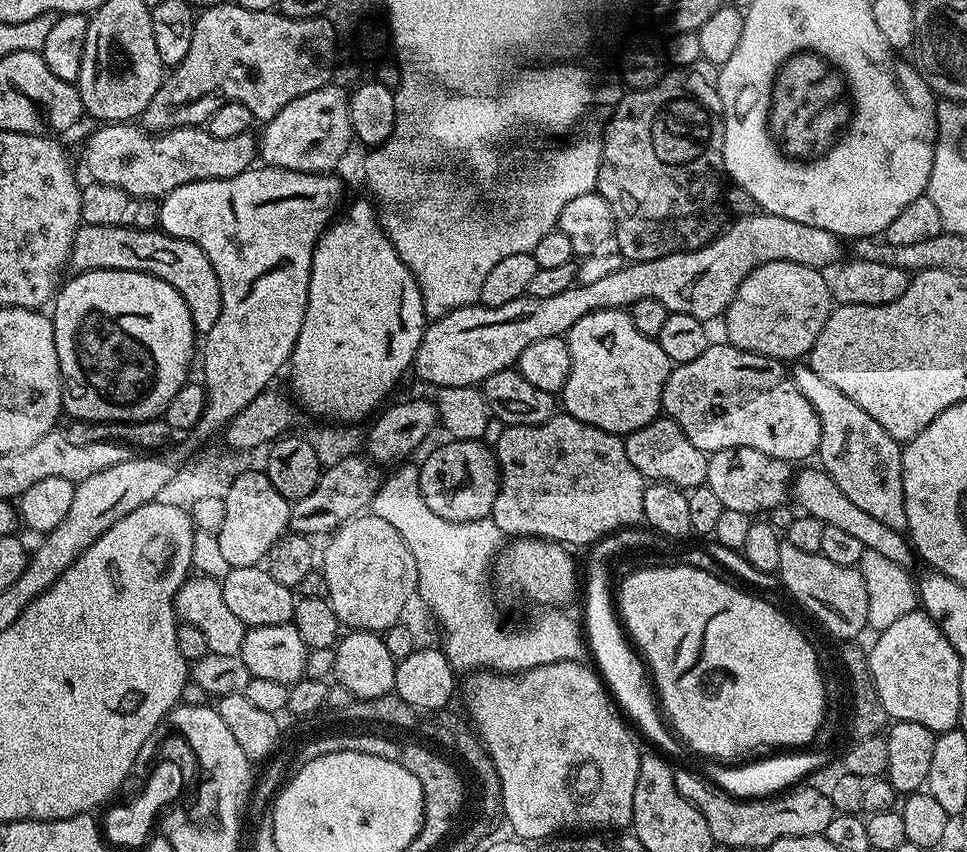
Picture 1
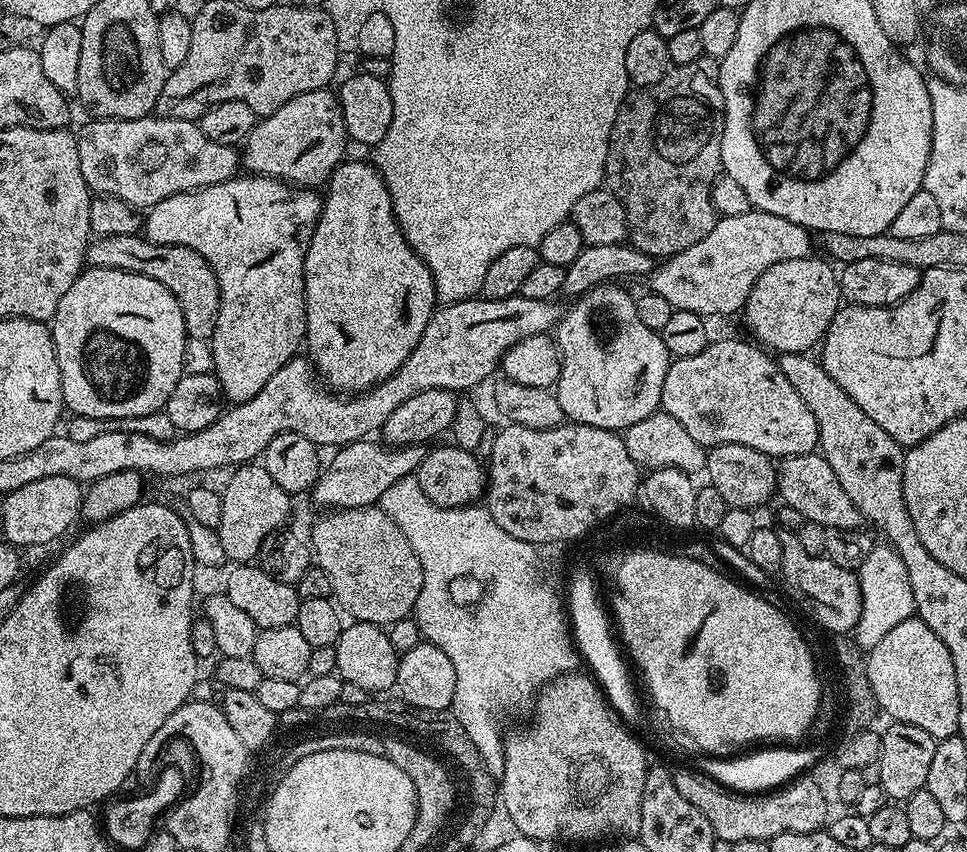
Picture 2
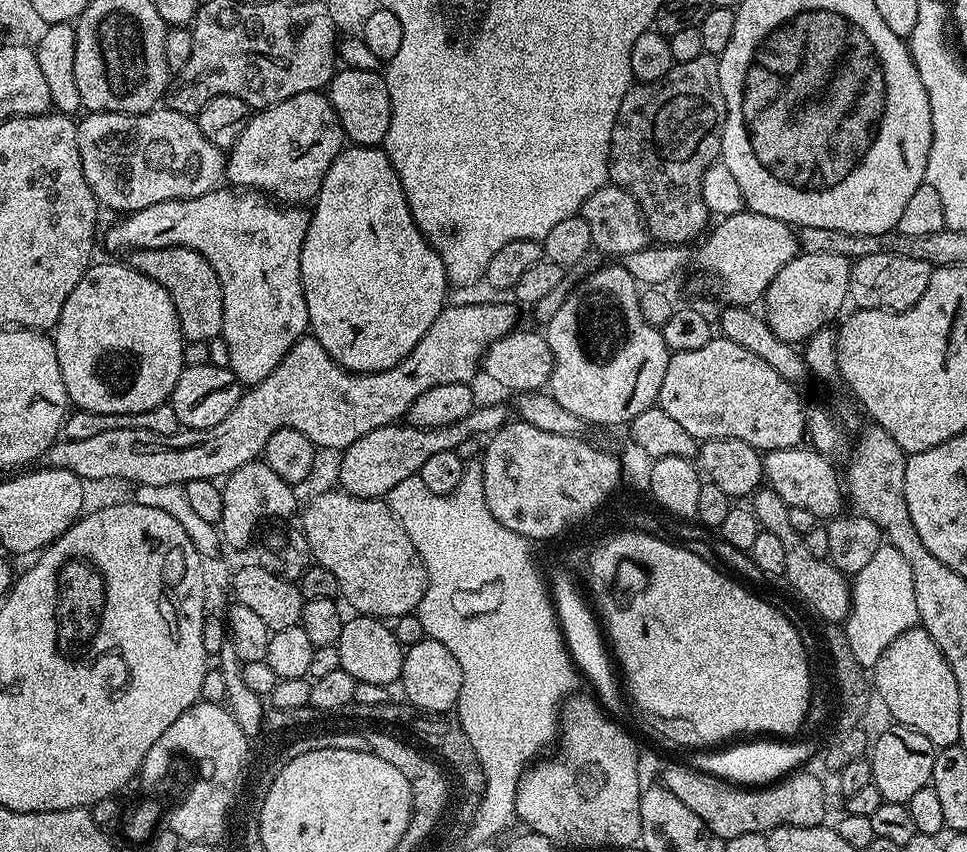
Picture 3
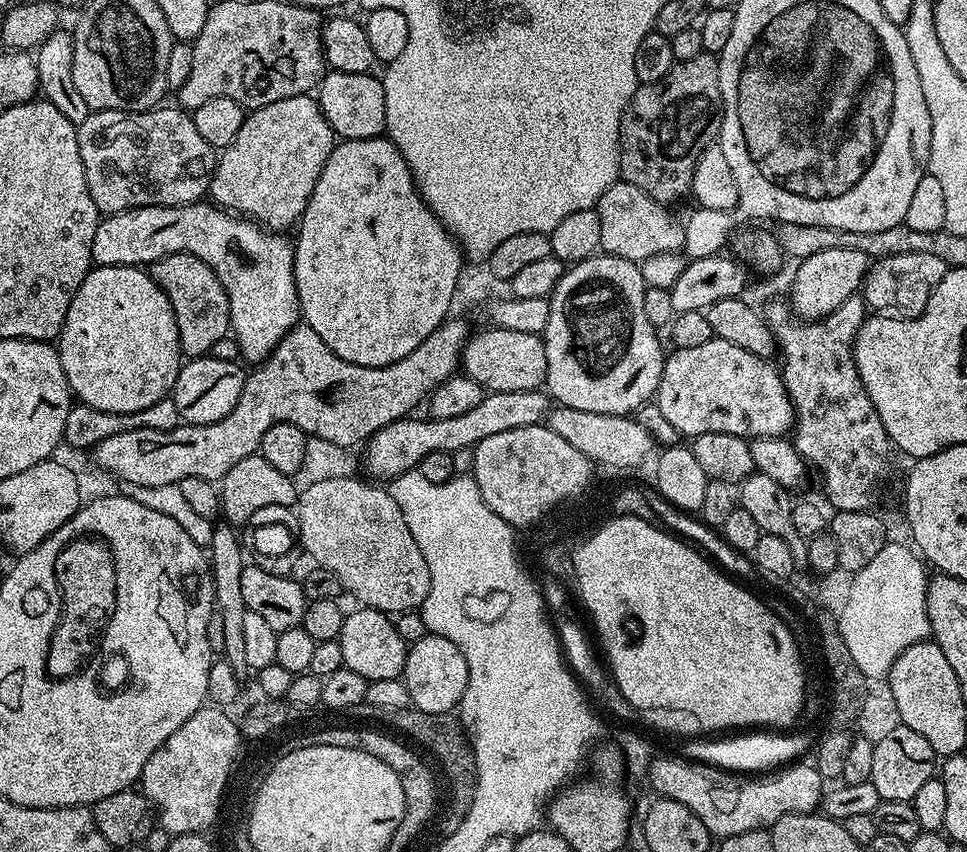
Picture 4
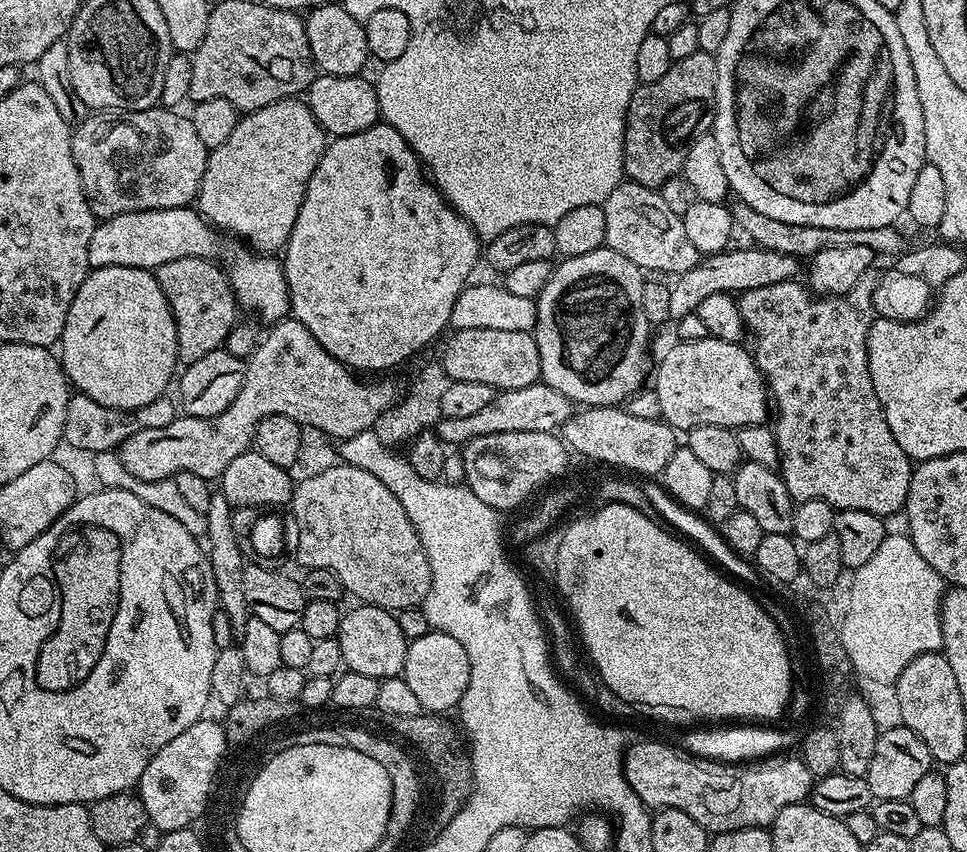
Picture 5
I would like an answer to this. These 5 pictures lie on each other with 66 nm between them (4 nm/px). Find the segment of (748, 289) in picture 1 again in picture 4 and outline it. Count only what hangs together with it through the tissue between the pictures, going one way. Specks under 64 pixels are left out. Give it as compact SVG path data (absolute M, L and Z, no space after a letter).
M822 250L822 254L810 254L810 258L799 261L795 267L790 307L799 319L807 322L828 316L861 291L870 257L862 254L862 250Z

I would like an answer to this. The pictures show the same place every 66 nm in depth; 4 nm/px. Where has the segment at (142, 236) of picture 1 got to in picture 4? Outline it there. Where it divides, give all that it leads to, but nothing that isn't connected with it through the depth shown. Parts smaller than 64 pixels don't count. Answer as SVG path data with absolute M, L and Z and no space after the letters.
M179 252L155 260L150 266L150 275L152 281L166 294L174 310L181 353L188 358L209 355L215 349L212 347L222 343L224 335L229 335L232 326L230 302L226 298L222 282L218 282L218 274L214 274L214 270L210 270L202 258Z

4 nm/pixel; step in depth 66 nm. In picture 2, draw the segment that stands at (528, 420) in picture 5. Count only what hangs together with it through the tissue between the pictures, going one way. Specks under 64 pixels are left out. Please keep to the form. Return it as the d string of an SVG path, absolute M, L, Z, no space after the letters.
M365 438L343 445L332 456L332 461L323 465L316 487L312 489L311 500L324 510L346 508L371 508L379 505L382 494L398 482L398 478L411 476L424 461L426 451L423 444L401 444L389 446L375 439Z

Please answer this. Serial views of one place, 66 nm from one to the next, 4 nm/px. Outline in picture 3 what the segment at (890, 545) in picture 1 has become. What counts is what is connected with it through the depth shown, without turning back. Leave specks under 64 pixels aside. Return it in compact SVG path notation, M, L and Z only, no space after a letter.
M811 446L787 448L786 450L770 450L763 453L764 479L767 487L782 498L789 508L799 506L802 510L810 510L818 518L835 518L841 515L843 504L846 504L846 492L842 480L836 477L833 461L822 455Z

